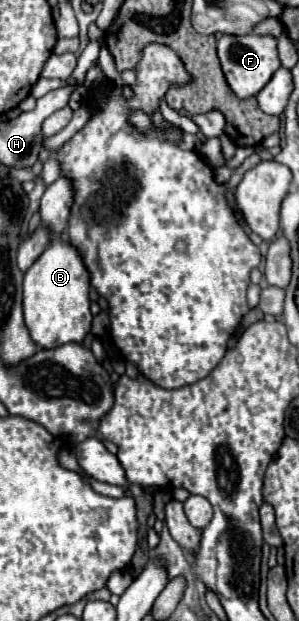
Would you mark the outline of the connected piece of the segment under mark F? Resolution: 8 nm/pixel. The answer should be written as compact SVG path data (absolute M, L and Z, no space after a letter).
M257 34L221 36L217 40L217 56L231 92L239 98L255 96L271 80L273 72L279 68L277 40L273 36L257 36Z

